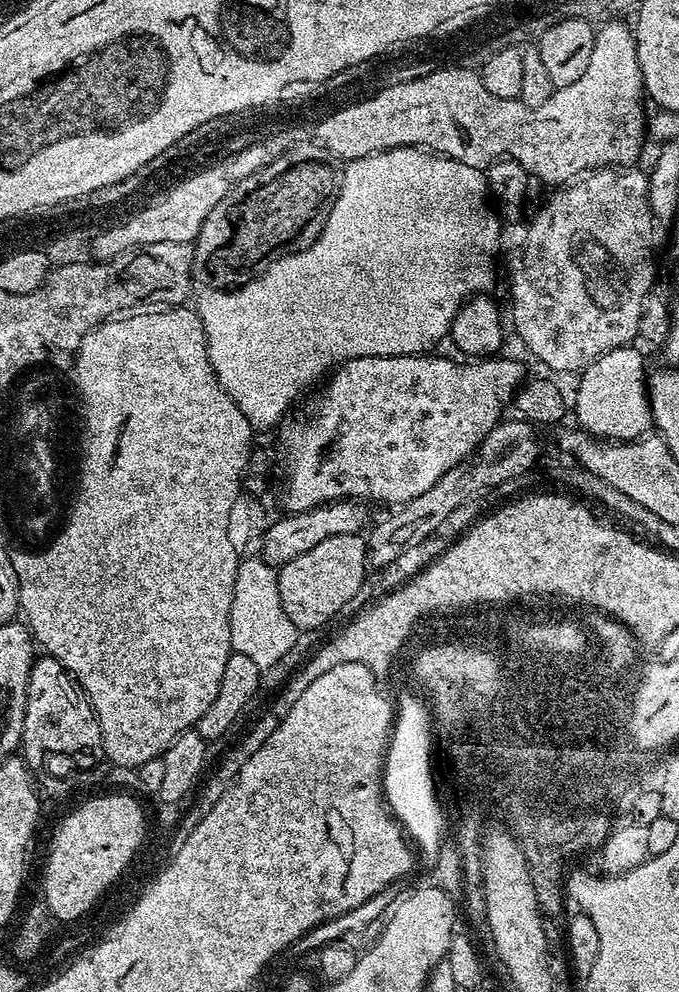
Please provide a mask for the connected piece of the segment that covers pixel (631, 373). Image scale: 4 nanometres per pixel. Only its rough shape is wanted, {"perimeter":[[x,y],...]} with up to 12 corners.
{"perimeter":[[615,348],[579,373],[574,416],[589,436],[653,427],[644,356]]}

